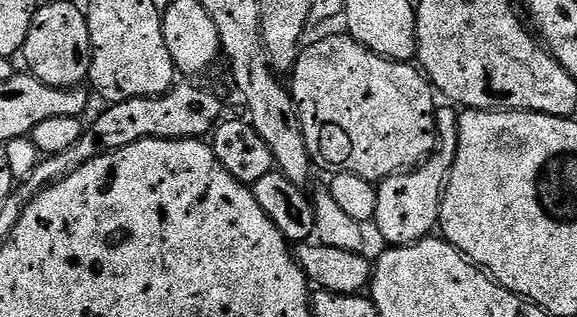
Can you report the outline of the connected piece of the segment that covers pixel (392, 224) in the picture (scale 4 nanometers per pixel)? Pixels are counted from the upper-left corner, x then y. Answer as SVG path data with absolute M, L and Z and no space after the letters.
M443 104L435 111L437 145L435 151L418 166L397 174L391 174L377 186L377 212L373 226L379 229L388 247L411 246L428 237L438 227L439 209L443 203L443 190L451 174L453 160L457 156L460 111L454 105Z

